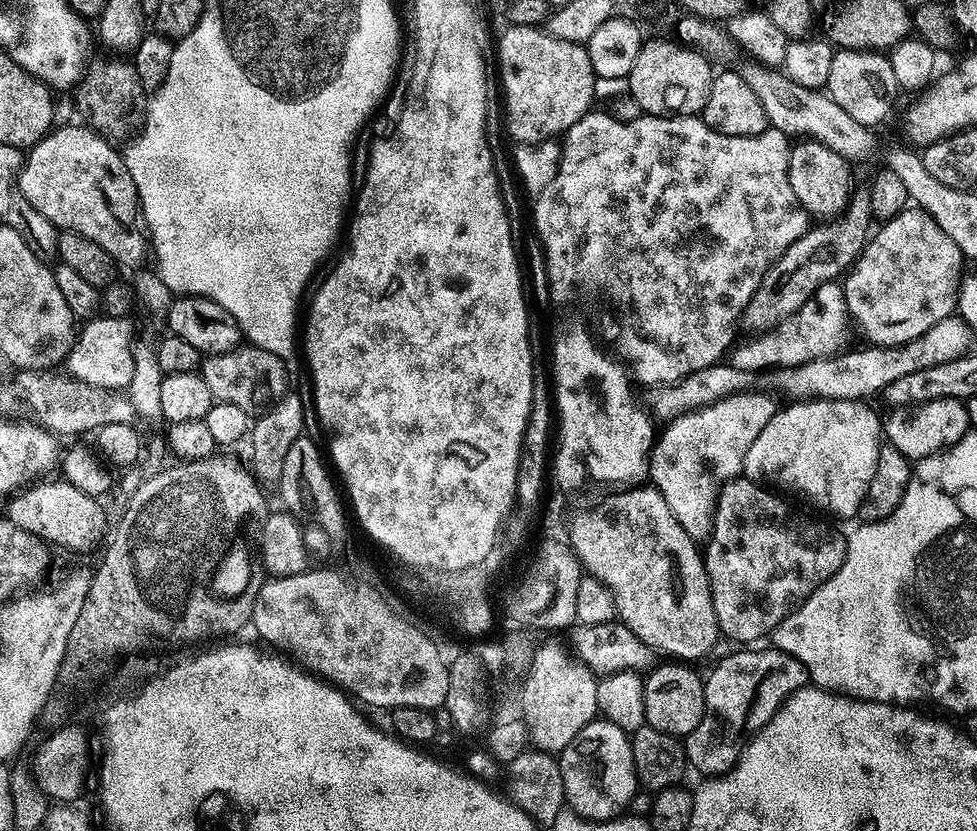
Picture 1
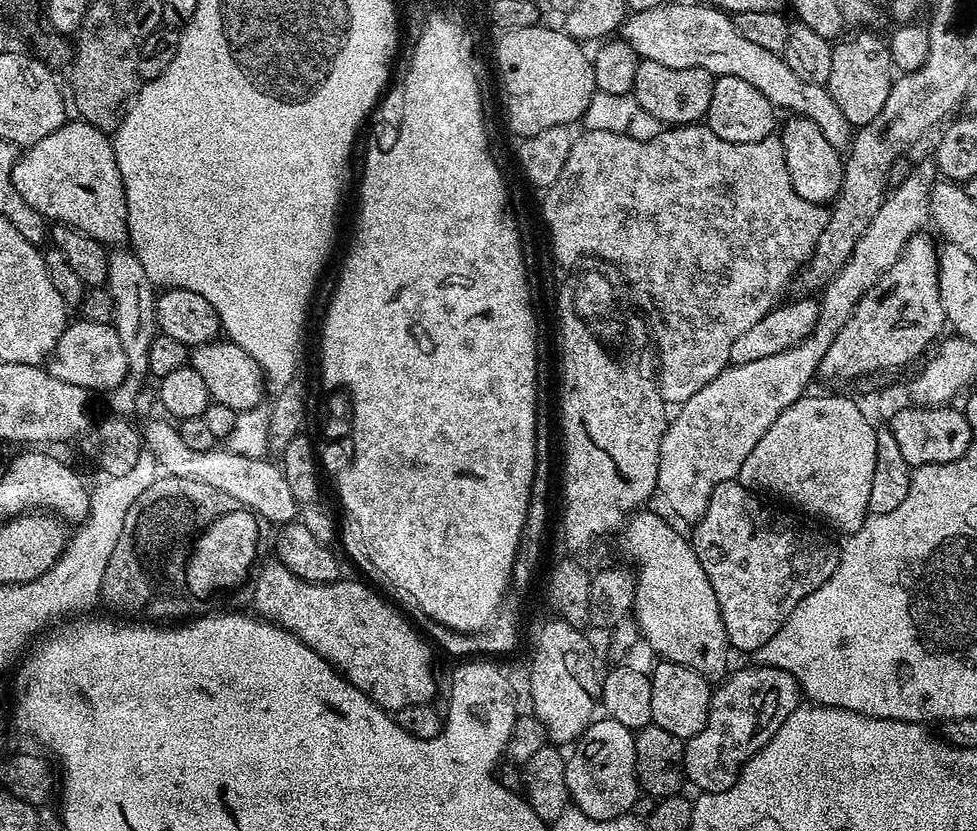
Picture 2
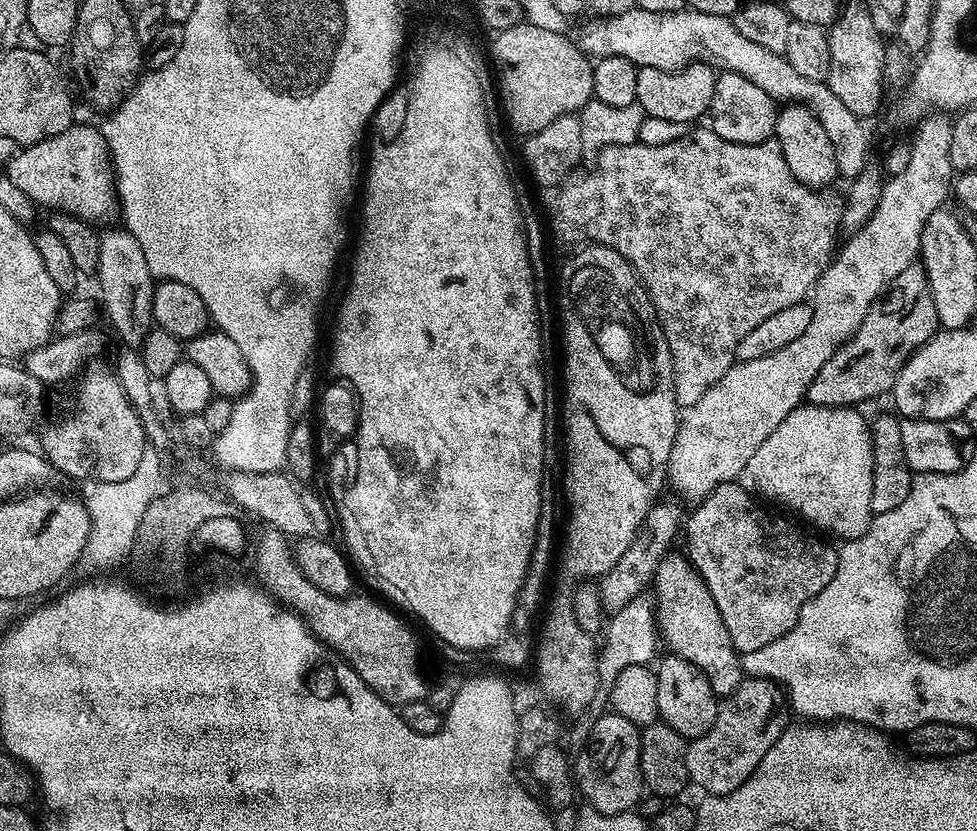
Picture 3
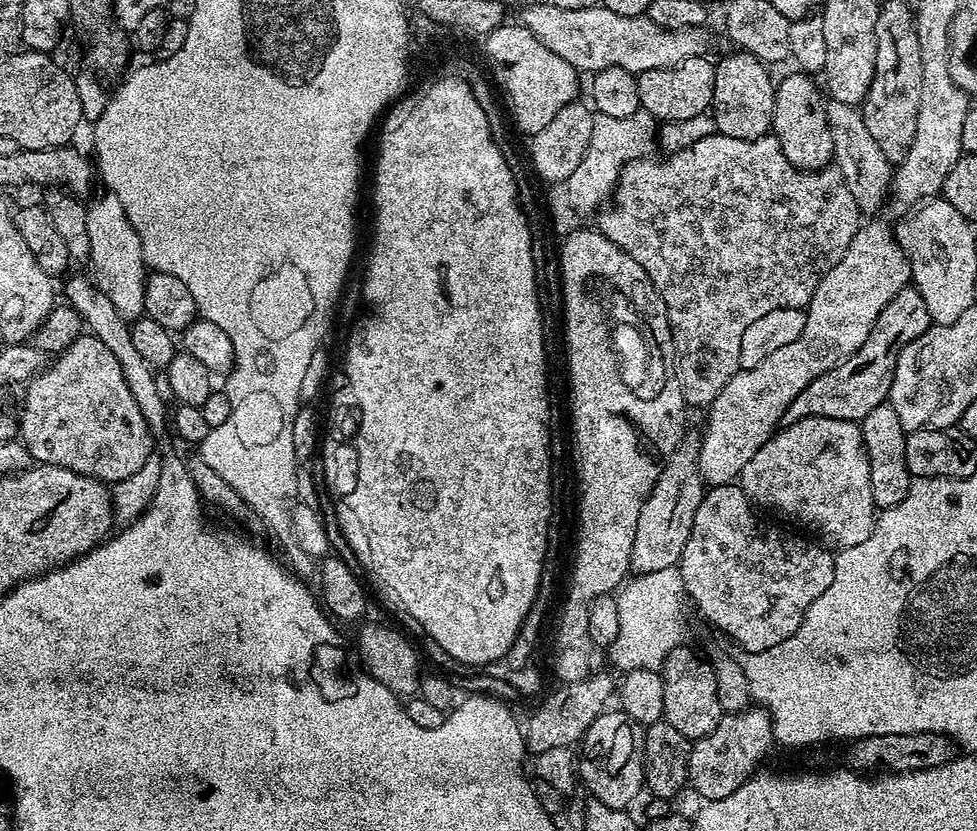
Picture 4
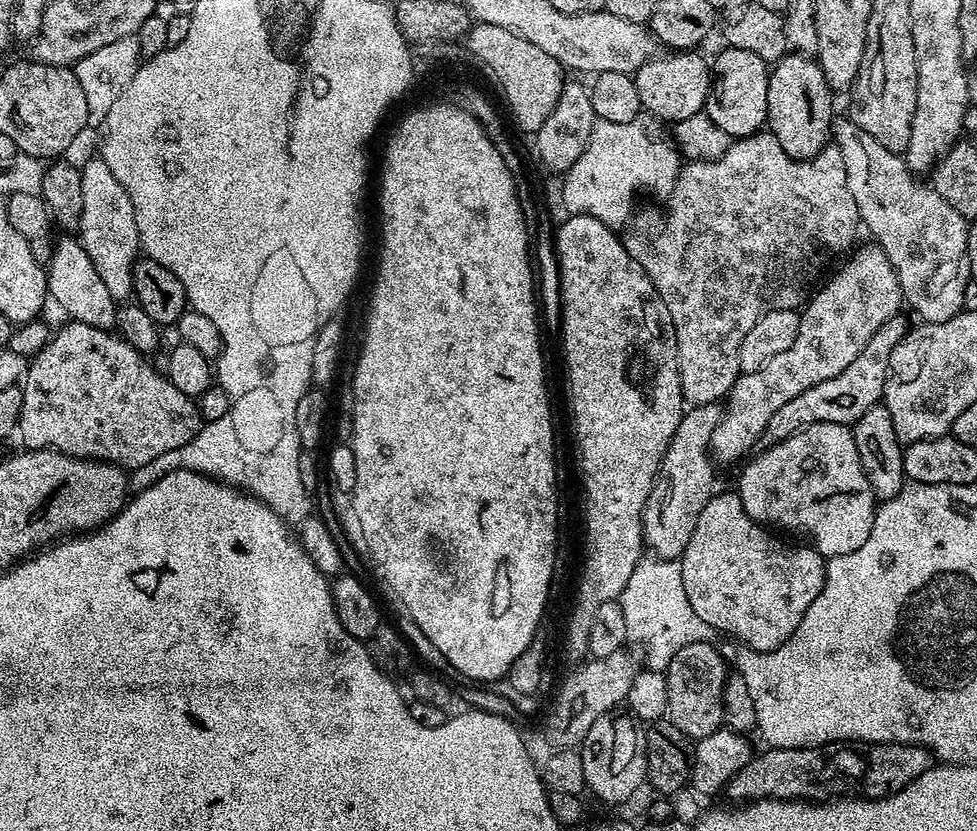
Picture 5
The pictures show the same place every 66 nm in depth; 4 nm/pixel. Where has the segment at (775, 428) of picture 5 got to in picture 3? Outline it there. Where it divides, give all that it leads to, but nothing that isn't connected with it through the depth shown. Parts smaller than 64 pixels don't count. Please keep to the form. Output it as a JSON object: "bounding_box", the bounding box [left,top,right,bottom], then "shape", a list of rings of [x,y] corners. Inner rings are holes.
{"bounding_box":[807,266,940,408],"shape":[[[913,266],[902,270],[882,299],[873,304],[862,326],[836,351],[834,358],[818,370],[818,378],[810,382],[807,403],[831,408],[864,406],[875,396],[891,393],[896,375],[906,361],[924,343],[936,335],[940,328],[938,310],[934,310],[934,298],[923,267]]]}

